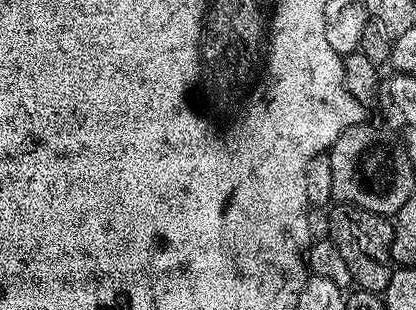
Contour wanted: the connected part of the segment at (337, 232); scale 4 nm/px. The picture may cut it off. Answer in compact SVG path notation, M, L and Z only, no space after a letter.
M344 203L334 204L329 211L328 236L335 243L335 247L339 247L339 255L343 255L343 263L347 263L347 271L351 271L353 276L353 285L367 293L384 294L389 282L393 255L392 220L380 213L372 213Z

